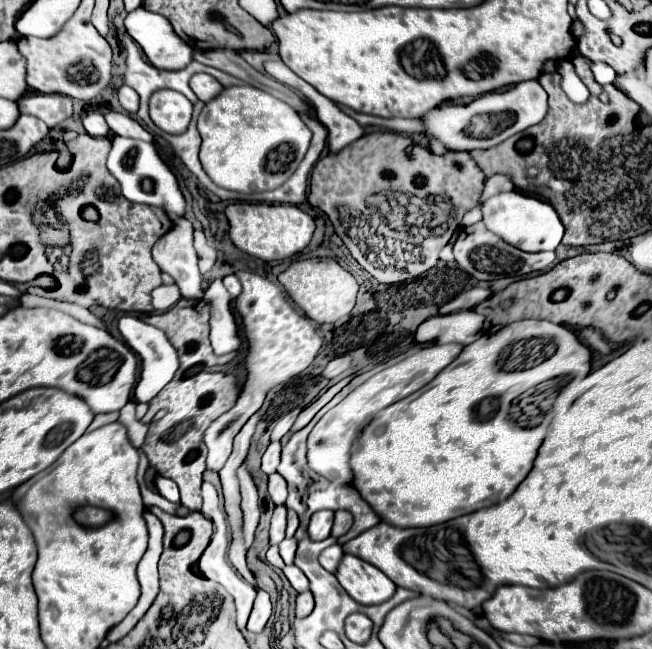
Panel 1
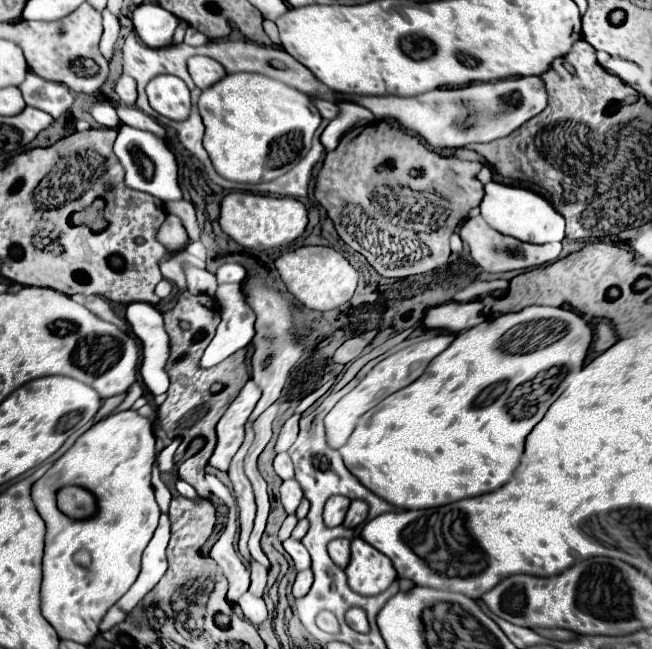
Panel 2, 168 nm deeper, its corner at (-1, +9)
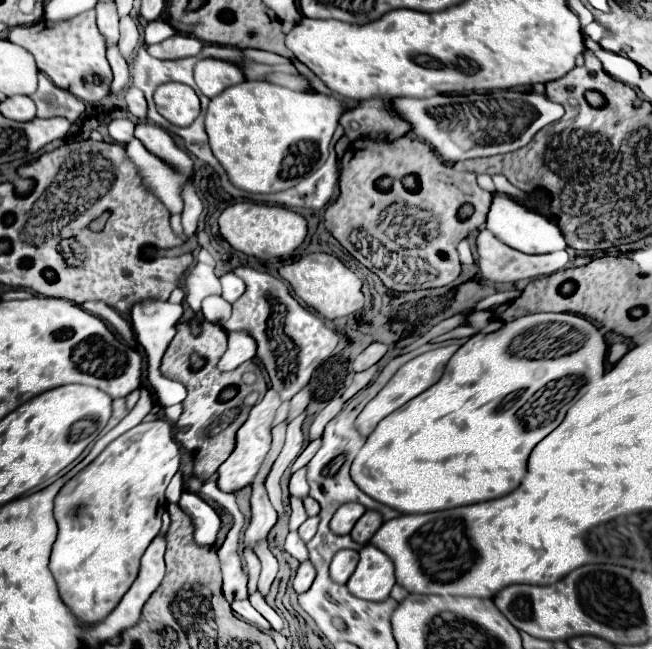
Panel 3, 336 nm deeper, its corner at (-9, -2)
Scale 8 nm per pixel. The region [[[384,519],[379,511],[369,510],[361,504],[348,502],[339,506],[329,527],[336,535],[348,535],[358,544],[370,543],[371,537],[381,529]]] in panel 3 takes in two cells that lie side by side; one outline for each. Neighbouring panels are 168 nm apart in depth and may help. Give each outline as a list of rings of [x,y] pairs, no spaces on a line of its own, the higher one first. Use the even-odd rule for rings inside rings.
[[[348,502],[339,506],[330,521],[329,527],[336,535],[348,535],[357,523],[357,520],[365,514],[367,508],[355,502]]]
[[[366,510],[365,514],[357,520],[357,523],[351,529],[351,539],[358,544],[366,545],[370,543],[371,537],[381,529],[384,519],[379,511]]]

